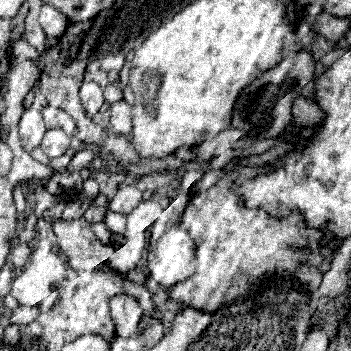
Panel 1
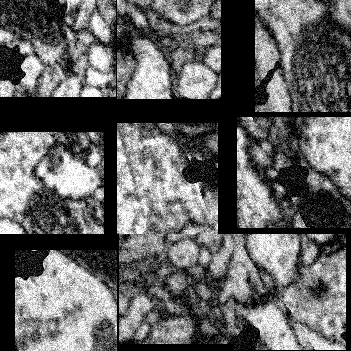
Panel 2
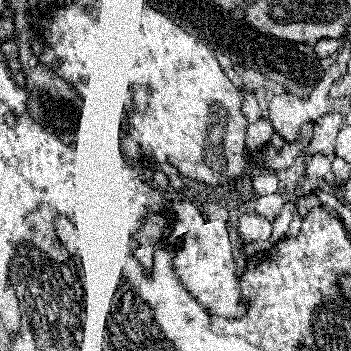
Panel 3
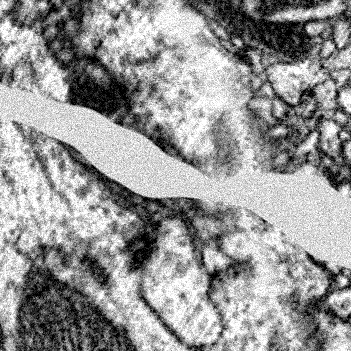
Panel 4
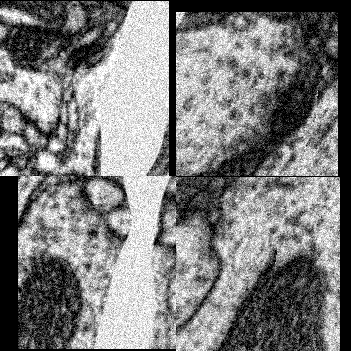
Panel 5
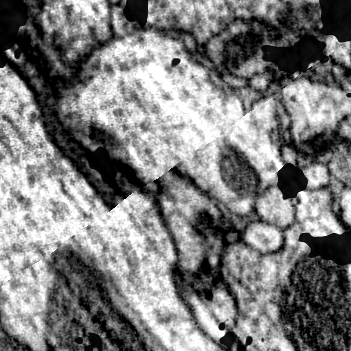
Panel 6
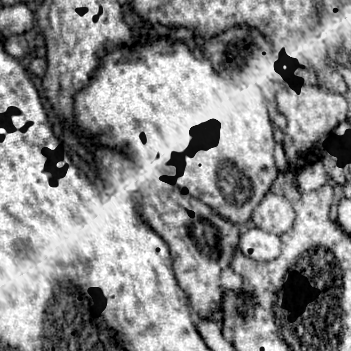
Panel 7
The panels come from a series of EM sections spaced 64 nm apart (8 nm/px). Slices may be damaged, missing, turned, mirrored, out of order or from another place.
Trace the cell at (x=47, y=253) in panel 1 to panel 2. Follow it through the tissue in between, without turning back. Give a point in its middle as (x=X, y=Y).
(x=62, y=173)

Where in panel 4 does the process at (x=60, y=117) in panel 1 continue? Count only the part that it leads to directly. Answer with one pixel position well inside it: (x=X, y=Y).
(x=324, y=93)

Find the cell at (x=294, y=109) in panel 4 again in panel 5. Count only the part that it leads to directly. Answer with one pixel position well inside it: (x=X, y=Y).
(x=37, y=140)

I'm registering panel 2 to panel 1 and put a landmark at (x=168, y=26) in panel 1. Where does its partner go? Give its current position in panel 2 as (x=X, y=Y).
(x=83, y=270)

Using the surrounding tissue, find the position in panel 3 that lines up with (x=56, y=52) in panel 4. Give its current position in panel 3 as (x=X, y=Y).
(x=18, y=68)

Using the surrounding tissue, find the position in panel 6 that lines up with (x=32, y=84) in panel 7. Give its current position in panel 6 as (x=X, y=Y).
(x=24, y=89)

